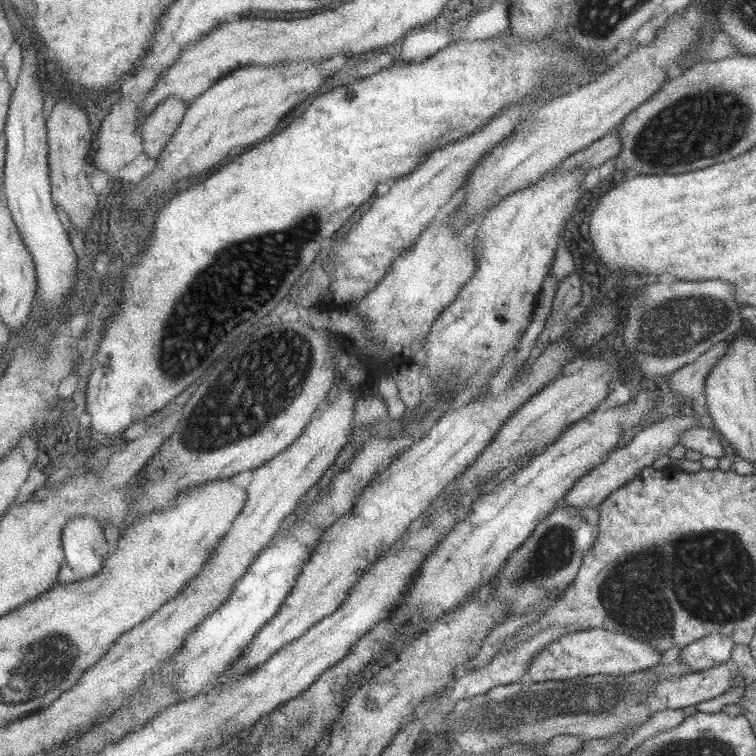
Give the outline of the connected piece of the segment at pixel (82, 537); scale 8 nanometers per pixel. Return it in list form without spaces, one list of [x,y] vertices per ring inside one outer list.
[[[89,515],[69,519],[62,532],[66,563],[78,580],[93,578],[109,559],[107,536],[100,520]]]

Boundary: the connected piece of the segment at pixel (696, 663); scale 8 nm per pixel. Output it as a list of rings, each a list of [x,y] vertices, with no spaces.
[[[714,633],[682,647],[678,659],[691,673],[699,672],[729,661],[733,645],[734,642],[727,635]]]

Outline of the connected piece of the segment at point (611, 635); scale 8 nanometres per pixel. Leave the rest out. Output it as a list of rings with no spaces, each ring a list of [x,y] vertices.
[[[601,628],[571,632],[565,636],[543,645],[528,662],[526,674],[532,683],[565,680],[577,677],[611,674],[623,676],[631,672],[639,672],[653,668],[660,662],[662,653],[647,643],[631,639],[621,633],[610,632]]]

